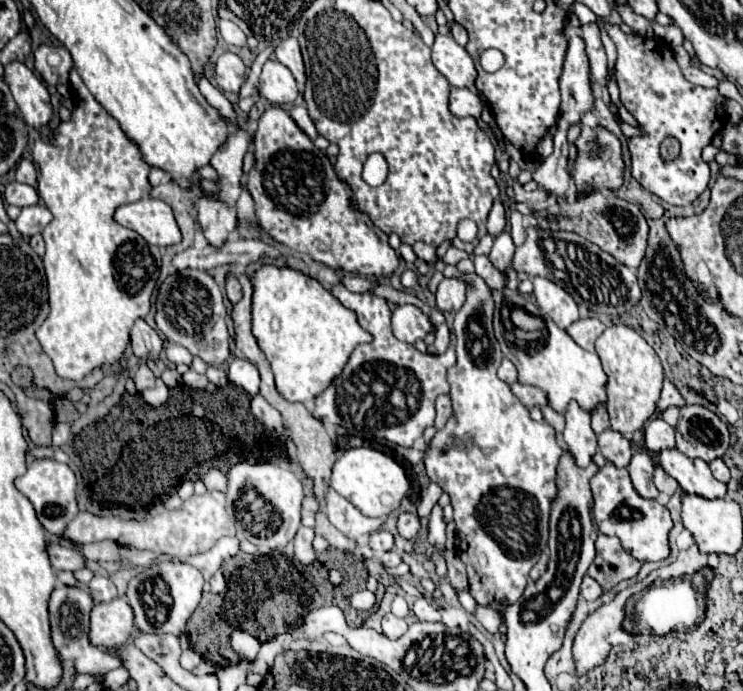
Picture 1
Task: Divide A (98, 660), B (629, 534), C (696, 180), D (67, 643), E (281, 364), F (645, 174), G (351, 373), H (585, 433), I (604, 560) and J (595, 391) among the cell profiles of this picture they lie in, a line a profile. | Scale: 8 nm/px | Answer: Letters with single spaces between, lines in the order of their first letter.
A D
B
C F
E
G
H
I
J

